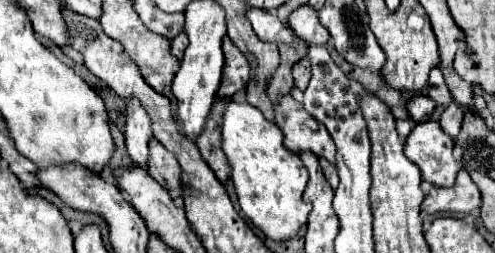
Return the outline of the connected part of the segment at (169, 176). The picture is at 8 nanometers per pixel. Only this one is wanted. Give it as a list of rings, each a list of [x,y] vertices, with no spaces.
[[[156,140],[150,142],[150,164],[148,174],[168,190],[176,206],[182,206],[182,186],[180,186],[180,166],[174,154],[166,152]]]

